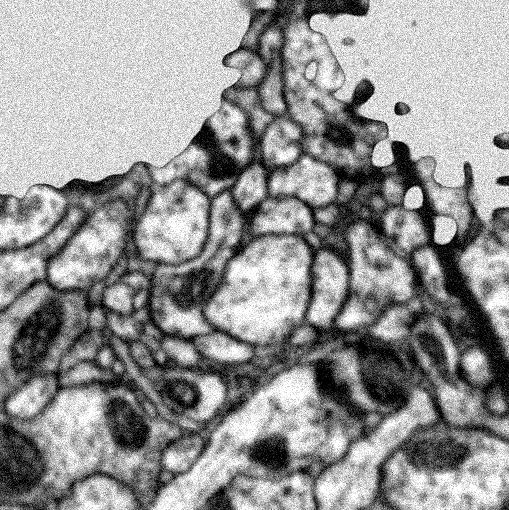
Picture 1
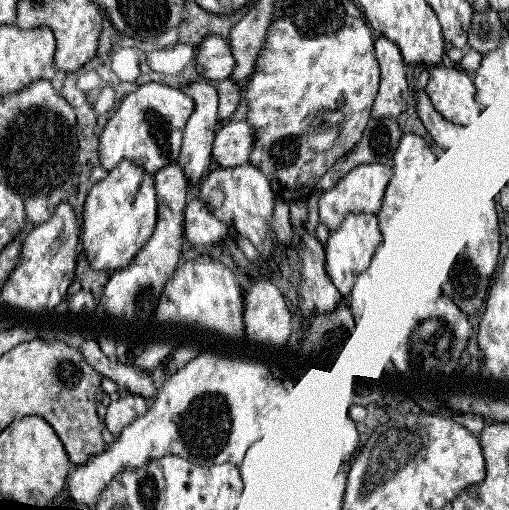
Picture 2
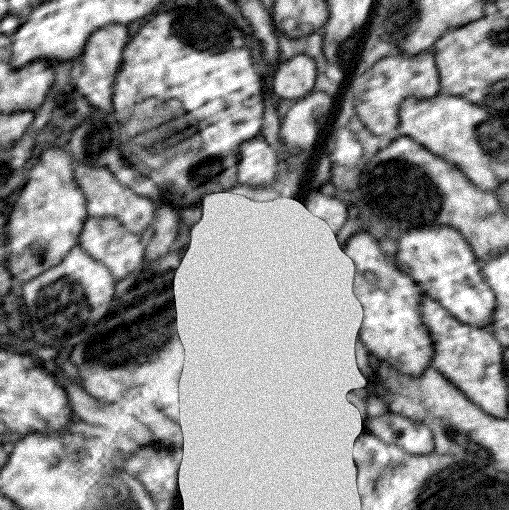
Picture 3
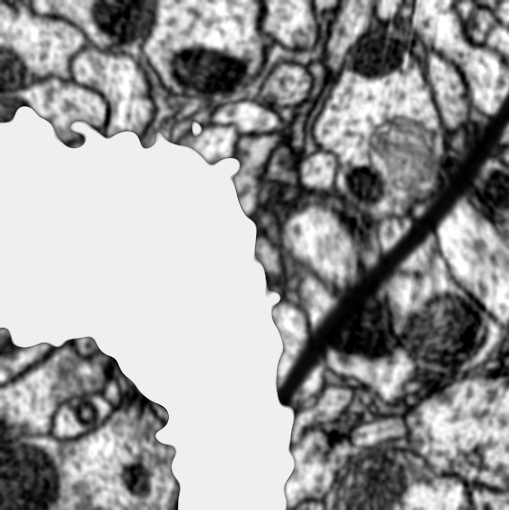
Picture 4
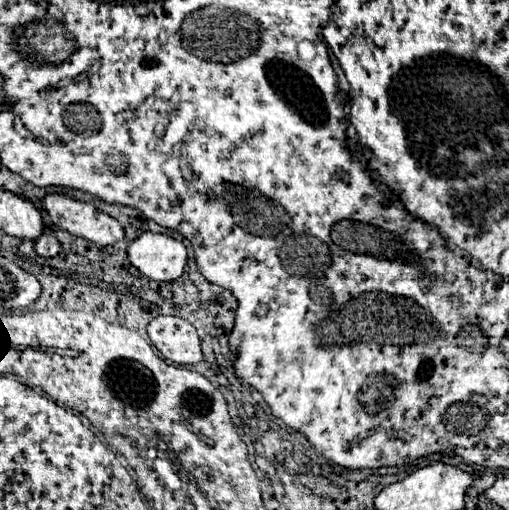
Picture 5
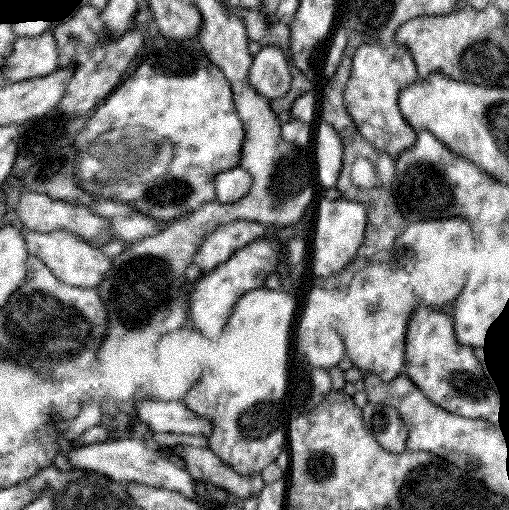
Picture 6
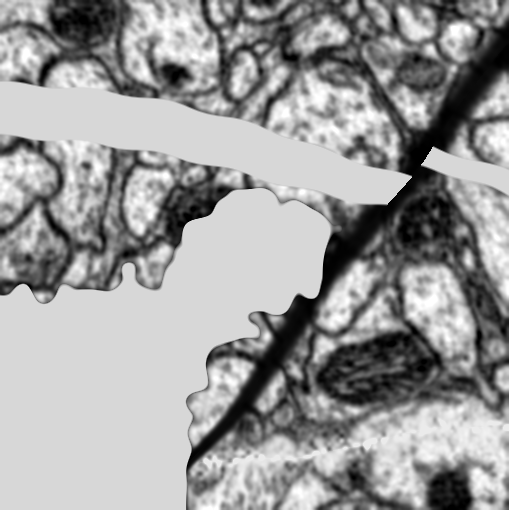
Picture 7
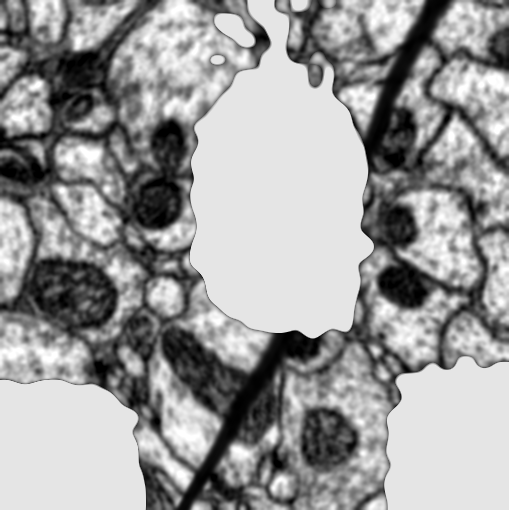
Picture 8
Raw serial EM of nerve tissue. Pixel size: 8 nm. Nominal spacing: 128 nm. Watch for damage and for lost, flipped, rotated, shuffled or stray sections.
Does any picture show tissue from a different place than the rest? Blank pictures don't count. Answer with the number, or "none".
5

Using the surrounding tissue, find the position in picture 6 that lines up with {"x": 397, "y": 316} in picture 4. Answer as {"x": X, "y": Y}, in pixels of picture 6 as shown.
{"x": 85, "y": 316}

